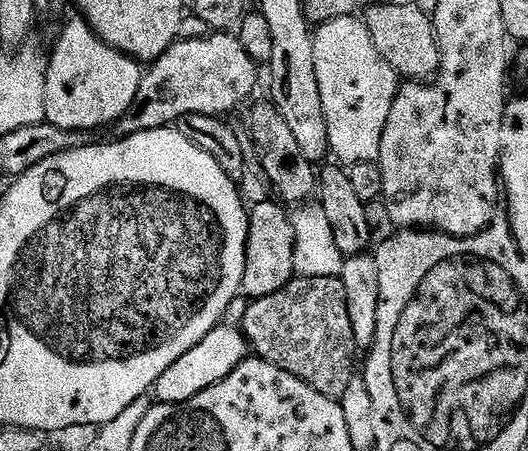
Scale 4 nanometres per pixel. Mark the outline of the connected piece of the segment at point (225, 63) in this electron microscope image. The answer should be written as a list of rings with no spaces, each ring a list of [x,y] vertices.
[[[212,32],[206,38],[186,38],[175,42],[162,57],[143,71],[140,87],[134,96],[134,104],[114,124],[117,139],[128,138],[138,132],[162,130],[179,123],[182,116],[191,114],[215,114],[228,116],[235,106],[240,106],[256,90],[258,63],[246,54],[237,35],[232,32]]]

